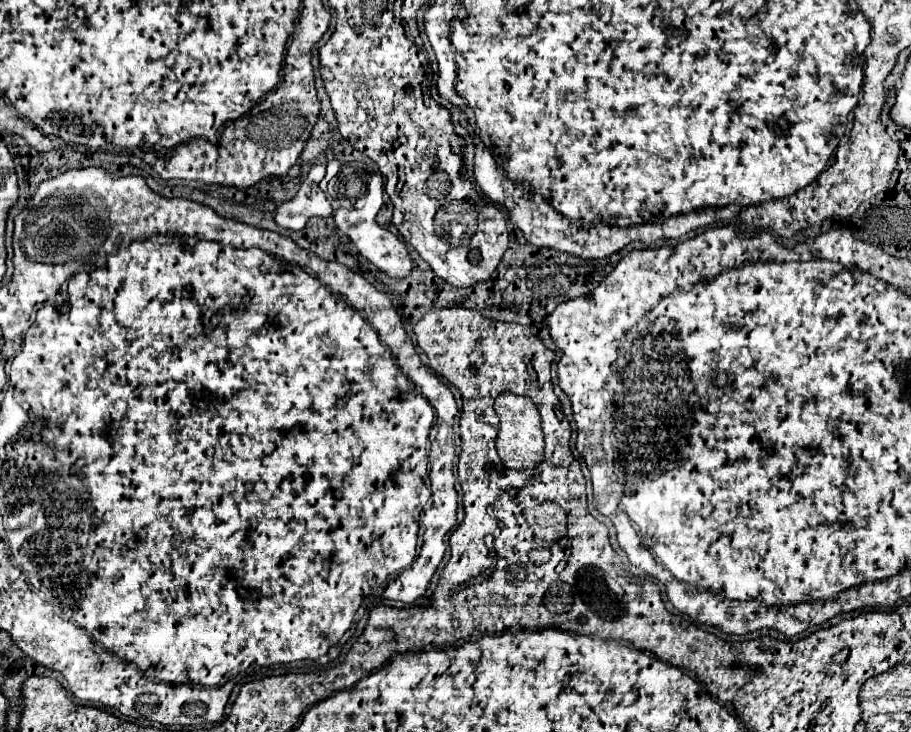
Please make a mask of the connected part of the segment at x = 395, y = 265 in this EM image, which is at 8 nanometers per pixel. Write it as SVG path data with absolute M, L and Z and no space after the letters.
M367 192L367 202L361 210L339 208L339 210L335 210L333 218L335 218L337 228L351 238L351 242L357 246L357 250L363 258L367 258L377 270L381 270L389 278L401 280L401 278L407 278L411 268L413 268L411 258L409 258L409 252L407 252L407 246L395 234L391 234L387 228L381 228L377 224L375 216L377 216L381 204L383 204L383 192Z

